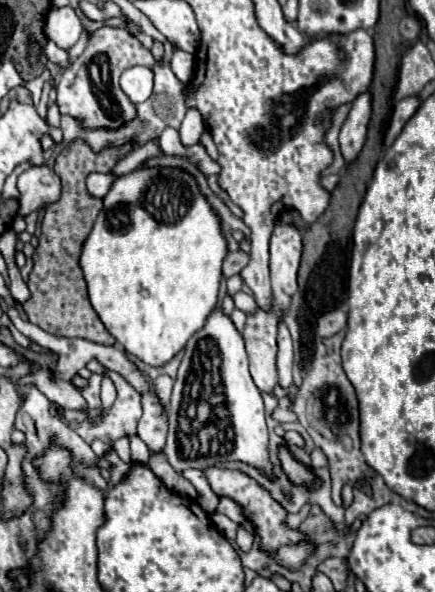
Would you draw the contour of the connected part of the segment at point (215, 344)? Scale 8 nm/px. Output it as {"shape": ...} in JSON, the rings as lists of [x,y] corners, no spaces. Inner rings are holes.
{"shape":[[[221,308],[211,312],[205,326],[193,334],[185,346],[185,356],[171,394],[169,434],[163,450],[177,472],[183,472],[185,468],[213,466],[213,456],[223,456],[223,460],[255,466],[263,476],[275,480],[273,464],[269,460],[263,398],[247,368],[243,336]],[[193,402],[195,410],[199,410],[195,416]]]}

